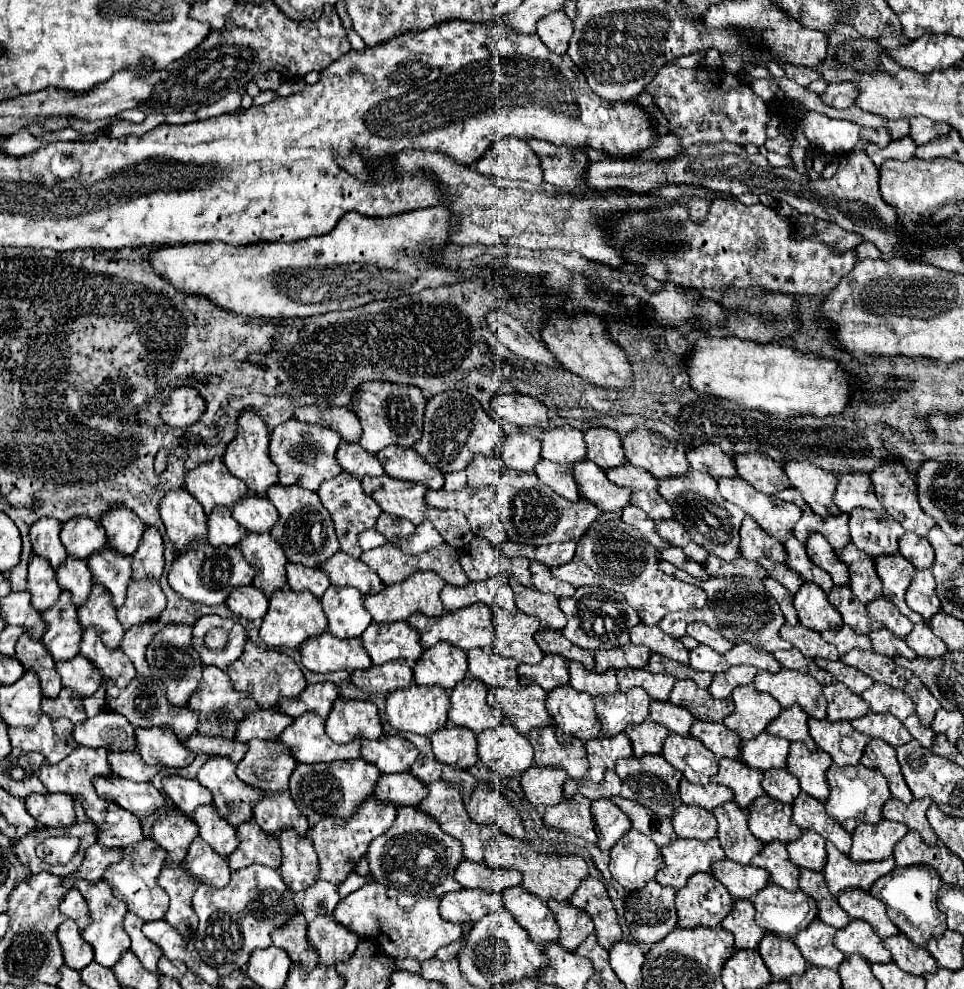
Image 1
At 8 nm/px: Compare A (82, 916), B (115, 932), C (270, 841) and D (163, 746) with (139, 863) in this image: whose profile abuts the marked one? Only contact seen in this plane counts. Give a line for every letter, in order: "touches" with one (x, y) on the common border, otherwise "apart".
A: apart
B: touches (115, 894)
C: apart
D: apart

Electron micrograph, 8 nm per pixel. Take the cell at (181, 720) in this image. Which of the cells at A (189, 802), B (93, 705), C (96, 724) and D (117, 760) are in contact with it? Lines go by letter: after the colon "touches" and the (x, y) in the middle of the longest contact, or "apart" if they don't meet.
A: apart
B: touches (105, 695)
C: touches (122, 716)
D: apart

